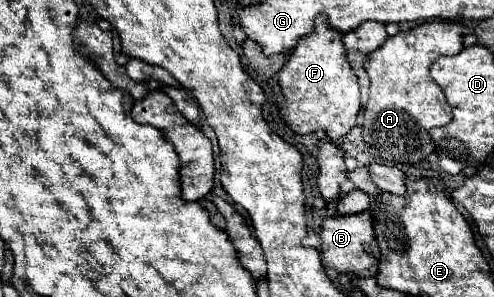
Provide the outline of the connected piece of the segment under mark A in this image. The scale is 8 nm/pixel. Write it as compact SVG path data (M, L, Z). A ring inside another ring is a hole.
M423 23L415 29L407 29L393 37L387 37L387 41L379 49L367 55L365 71L369 73L369 79L371 79L371 91L369 91L367 109L363 111L363 139L367 145L379 151L379 157L383 161L411 165L411 163L419 163L427 159L427 155L435 151L435 143L429 137L429 129L447 125L453 119L453 113L445 99L445 93L433 81L429 69L437 57L455 55L461 49L463 49L463 25L459 23Z

